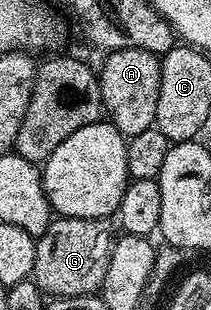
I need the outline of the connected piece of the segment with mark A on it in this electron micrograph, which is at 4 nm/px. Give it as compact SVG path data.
M123 47L107 52L104 64L98 67L100 92L107 118L116 128L131 137L150 129L156 122L158 109L158 85L160 84L160 60L146 49Z

